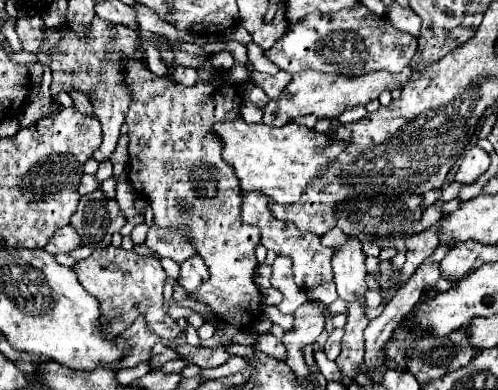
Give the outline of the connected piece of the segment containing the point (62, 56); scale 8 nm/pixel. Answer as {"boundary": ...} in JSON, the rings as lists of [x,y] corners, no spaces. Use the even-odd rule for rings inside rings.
{"boundary":[[[95,16],[93,25],[91,25],[91,41],[89,43],[81,43],[79,37],[65,25],[55,27],[62,34],[63,43],[57,49],[57,55],[51,55],[51,71],[55,73],[67,73],[71,75],[71,79],[63,79],[59,83],[59,91],[53,91],[53,95],[57,97],[61,91],[81,91],[91,95],[91,103],[95,109],[97,119],[103,121],[103,143],[99,149],[95,149],[93,157],[97,161],[109,159],[109,155],[113,153],[115,145],[117,145],[117,137],[119,137],[119,129],[125,121],[131,97],[129,97],[129,89],[125,85],[121,85],[121,61],[127,57],[133,59],[145,59],[141,55],[137,37],[123,37],[123,27],[121,25],[111,25],[107,21],[101,21],[100,17]],[[111,37],[117,37],[115,43],[111,43]]]}

